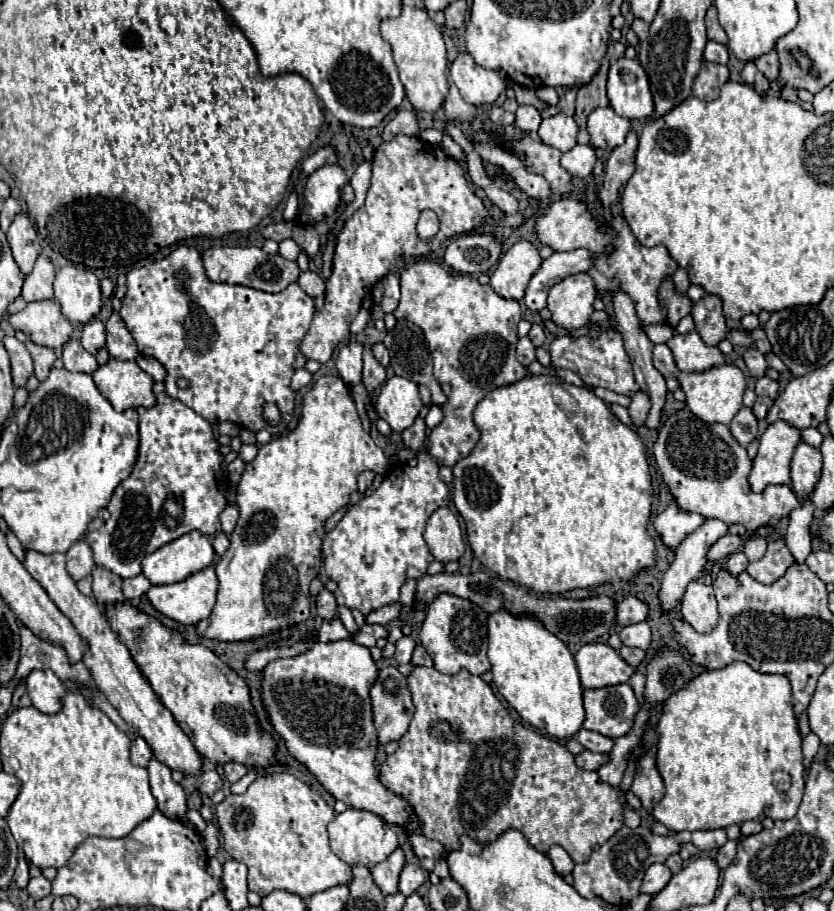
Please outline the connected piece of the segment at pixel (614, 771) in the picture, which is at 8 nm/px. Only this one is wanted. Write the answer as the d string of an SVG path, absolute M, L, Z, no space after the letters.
M641 708L639 714L637 714L637 720L635 720L633 730L631 730L629 734L625 734L625 736L621 736L621 738L615 740L615 746L613 746L613 750L609 752L609 758L611 758L611 760L597 770L603 782L607 782L607 784L611 784L611 786L615 786L615 788L621 784L623 772L625 772L625 768L627 768L627 754L629 754L629 750L633 750L633 746L639 744L639 738L641 738L641 734L643 734L647 716L649 716L649 714Z

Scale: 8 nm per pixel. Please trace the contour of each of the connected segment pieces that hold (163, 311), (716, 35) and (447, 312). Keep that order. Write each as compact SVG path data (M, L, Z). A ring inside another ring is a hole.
M181 246L149 268L131 270L127 274L127 294L121 304L119 314L135 338L139 352L159 360L167 370L163 384L171 398L181 400L211 424L233 422L235 426L249 428L251 432L269 430L273 436L287 430L295 414L295 390L291 388L293 362L315 314L313 300L297 282L289 284L279 294L269 294L239 284L217 284L207 278L201 254L195 248ZM179 378L189 382L189 390L179 390ZM265 402L275 402L281 408L283 422L279 426L269 426L261 418Z
M711 6L711 8L707 10L705 24L707 24L707 38L709 38L709 40L715 40L715 42L719 42L719 44L727 44L727 34L725 34L725 30L721 28L721 24L719 24L719 20L717 20L717 10L715 10L715 6Z
M415 262L401 274L401 302L393 316L417 324L429 344L435 378L447 402L443 404L443 422L429 432L427 452L441 462L439 466L453 468L479 440L479 430L473 424L475 406L491 390L527 376L527 368L515 356L521 306L517 300L501 298L491 286L481 286L473 276L451 276L437 262Z

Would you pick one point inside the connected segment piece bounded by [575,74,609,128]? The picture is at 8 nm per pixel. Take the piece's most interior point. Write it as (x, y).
(590, 96)

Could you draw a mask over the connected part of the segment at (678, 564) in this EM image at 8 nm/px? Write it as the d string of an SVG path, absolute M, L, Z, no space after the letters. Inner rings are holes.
M705 520L701 528L697 528L691 536L687 536L681 546L675 550L675 560L669 566L669 570L663 576L661 588L659 588L659 604L661 604L661 612L673 612L677 608L677 604L681 602L685 588L689 582L699 580L705 572L705 564L707 564L707 550L721 538L727 534L727 524L721 520Z

